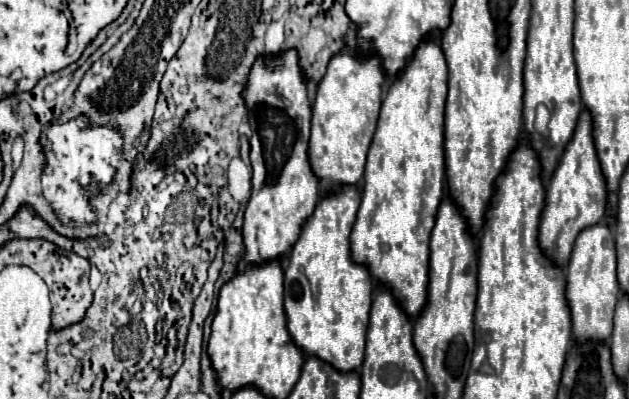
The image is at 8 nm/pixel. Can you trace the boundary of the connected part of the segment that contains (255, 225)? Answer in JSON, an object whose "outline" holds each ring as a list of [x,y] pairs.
{"outline":[[[283,50],[271,58],[257,56],[241,98],[249,110],[249,124],[253,128],[249,138],[253,190],[245,210],[243,240],[247,262],[259,264],[283,258],[291,250],[291,242],[295,242],[295,234],[299,234],[299,222],[303,222],[303,218],[315,210],[315,202],[319,202],[319,178],[311,170],[307,152],[311,104],[297,50]]]}

